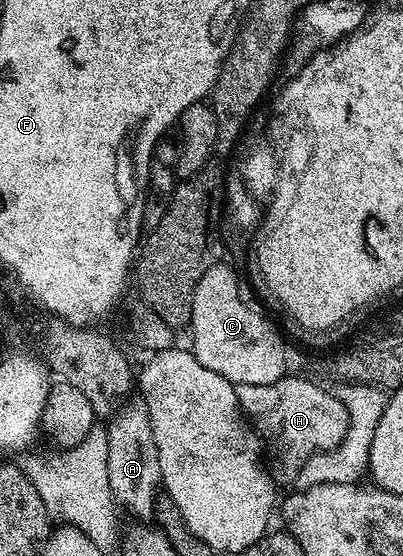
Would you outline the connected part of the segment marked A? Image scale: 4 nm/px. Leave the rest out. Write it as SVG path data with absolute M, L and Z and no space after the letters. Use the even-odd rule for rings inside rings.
M142 400L130 402L116 409L107 426L109 488L115 493L115 501L122 509L124 506L129 513L136 514L139 520L147 520L152 517L155 502L161 497L161 460L157 456L157 444L153 440L147 405Z

